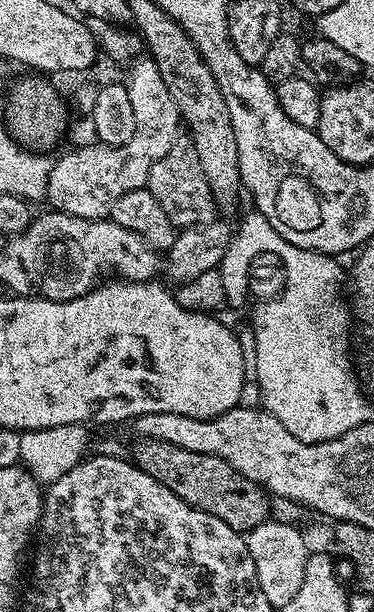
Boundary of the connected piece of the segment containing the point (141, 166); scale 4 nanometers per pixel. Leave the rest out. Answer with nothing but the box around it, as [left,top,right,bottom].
[44,58,180,220]

